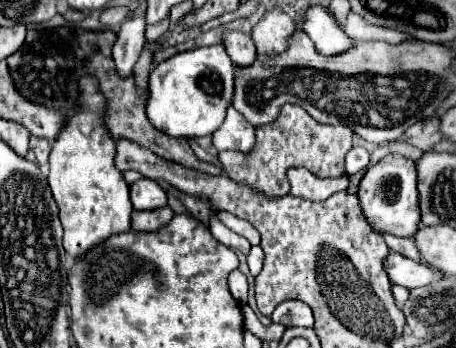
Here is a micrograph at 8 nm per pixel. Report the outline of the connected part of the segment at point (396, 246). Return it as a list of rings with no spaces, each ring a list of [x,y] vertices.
[[[382,233],[386,245],[390,247],[390,251],[396,251],[396,253],[402,253],[410,259],[418,259],[420,261],[420,255],[418,255],[418,249],[414,245],[414,237],[392,237],[390,233]]]

